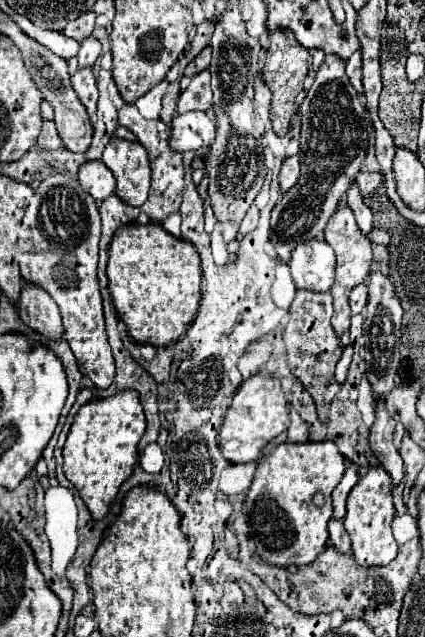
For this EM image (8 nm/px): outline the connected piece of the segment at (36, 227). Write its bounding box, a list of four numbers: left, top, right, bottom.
[17,173,115,389]

